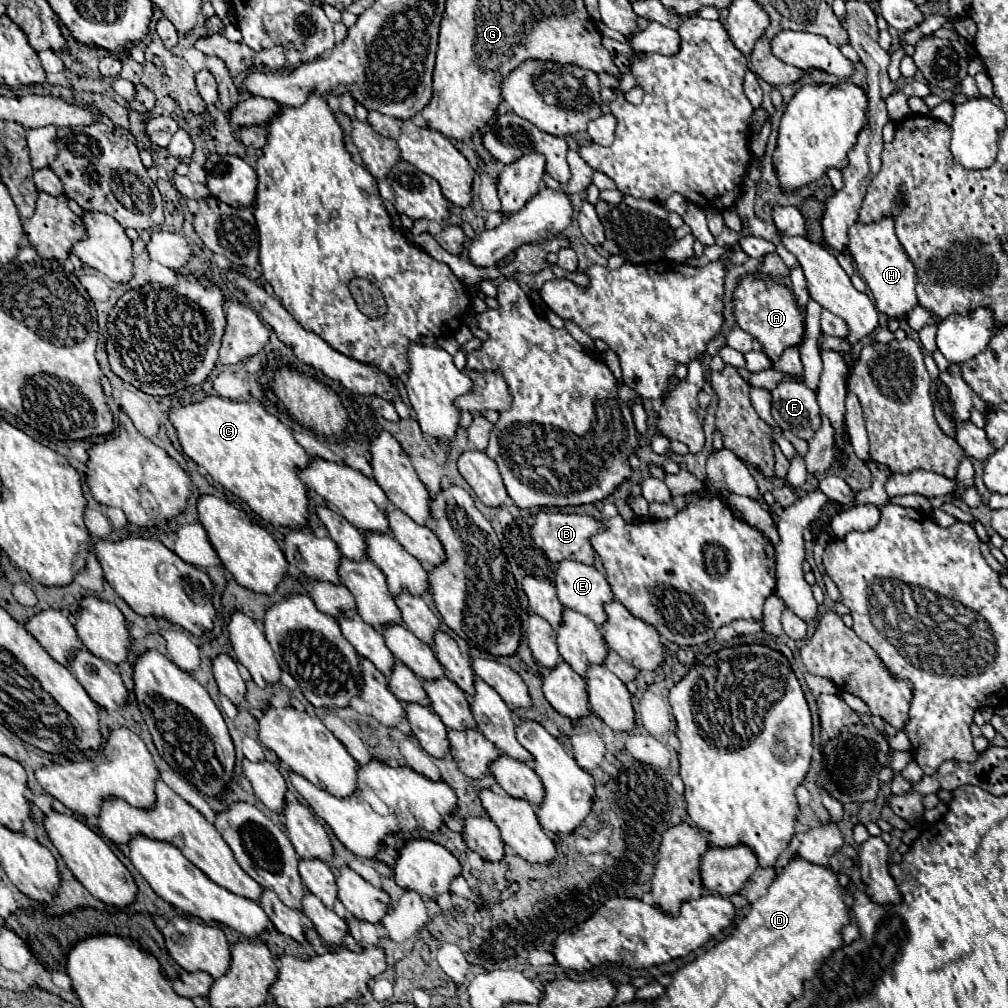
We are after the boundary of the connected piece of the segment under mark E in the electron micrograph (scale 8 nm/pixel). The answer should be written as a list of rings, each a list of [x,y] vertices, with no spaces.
[[[562,560],[556,568],[554,586],[566,608],[588,616],[596,624],[606,620],[602,606],[612,600],[612,590],[608,580],[594,566]]]

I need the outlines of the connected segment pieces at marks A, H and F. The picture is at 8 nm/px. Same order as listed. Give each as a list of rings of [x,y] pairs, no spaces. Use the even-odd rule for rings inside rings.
[[[746,272],[736,280],[732,298],[736,324],[762,344],[762,352],[770,360],[778,360],[786,348],[802,344],[806,332],[806,308],[798,304],[796,294],[788,286],[776,282],[770,276],[762,278],[760,274]]]
[[[886,216],[880,222],[872,222],[872,224],[862,224],[856,222],[852,226],[852,230],[848,230],[850,242],[848,242],[848,250],[856,262],[856,270],[862,276],[862,280],[868,284],[876,308],[892,318],[900,318],[906,320],[908,314],[912,312],[912,308],[918,304],[916,298],[916,268],[912,264],[912,260],[908,258],[906,250],[902,248],[900,240],[896,238],[894,232],[894,218]]]
[[[778,382],[772,390],[772,416],[782,426],[782,430],[790,430],[798,438],[810,440],[820,428],[816,392],[812,392],[804,382]]]

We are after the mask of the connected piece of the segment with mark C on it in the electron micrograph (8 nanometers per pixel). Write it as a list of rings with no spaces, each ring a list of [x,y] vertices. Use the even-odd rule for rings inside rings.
[[[206,396],[198,402],[178,404],[168,408],[168,418],[176,428],[182,452],[192,458],[198,466],[214,478],[214,482],[228,488],[232,494],[242,498],[258,516],[272,522],[274,526],[302,526],[308,518],[306,486],[298,480],[296,468],[308,464],[310,456],[292,438],[292,432],[272,414],[264,410],[260,402],[236,402],[222,396]]]

